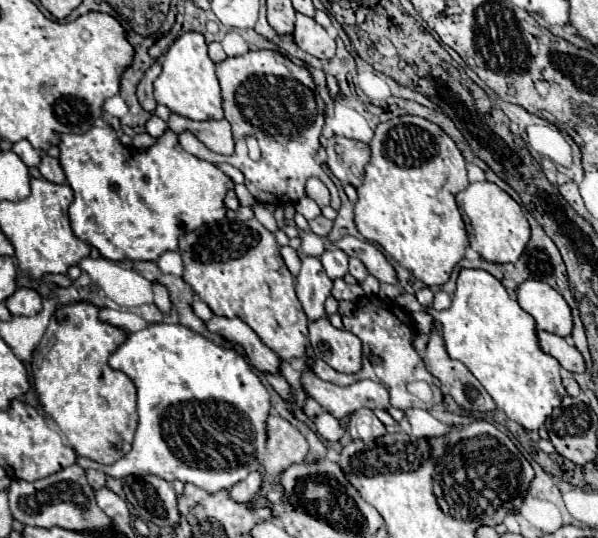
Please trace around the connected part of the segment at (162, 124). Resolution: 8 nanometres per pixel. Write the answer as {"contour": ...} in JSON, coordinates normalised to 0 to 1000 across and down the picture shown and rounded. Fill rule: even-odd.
{"contour":[[[254,214],[254,221],[244,229],[244,243],[254,251],[254,255],[268,255],[274,243],[278,243],[278,225],[271,225],[268,217]]]}

